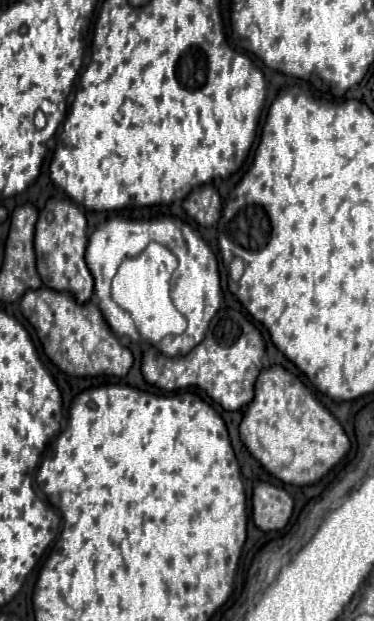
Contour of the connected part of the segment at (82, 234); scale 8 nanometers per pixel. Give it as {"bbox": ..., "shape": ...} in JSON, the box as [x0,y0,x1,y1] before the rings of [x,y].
{"bbox":[34,199,94,305],"shape":[[[60,199],[52,201],[42,209],[40,219],[36,223],[36,239],[34,239],[38,273],[42,277],[44,287],[54,291],[68,291],[80,305],[88,303],[94,293],[94,279],[84,261],[86,245],[88,245],[86,217],[84,211],[74,201]]]}

